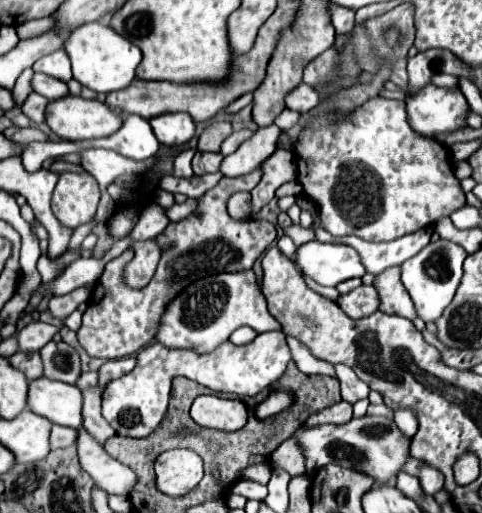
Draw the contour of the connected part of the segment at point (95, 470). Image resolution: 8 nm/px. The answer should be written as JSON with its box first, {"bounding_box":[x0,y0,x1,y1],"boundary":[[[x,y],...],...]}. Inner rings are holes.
{"bounding_box":[77,426,135,496],"boundary":[[[83,426],[77,428],[77,434],[79,462],[95,480],[95,484],[107,494],[127,496],[131,492],[131,486],[135,484],[135,474],[127,470],[127,466],[123,466],[119,460],[111,458]]]}

